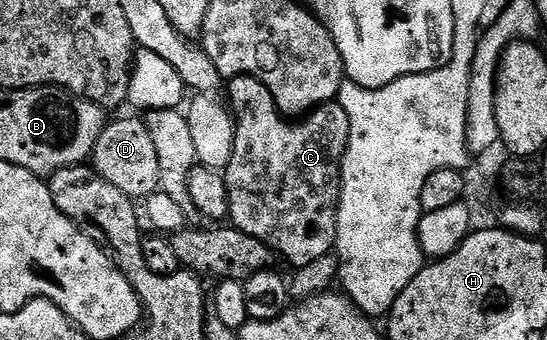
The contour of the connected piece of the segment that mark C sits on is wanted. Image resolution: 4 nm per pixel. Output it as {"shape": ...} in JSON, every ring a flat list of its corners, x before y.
{"shape":[[231,76,226,95,235,117,233,158,225,169,229,190,229,220,245,234,265,242,274,253,303,268,315,264,334,249,337,238,339,191,343,181,343,155,349,146,349,114,337,102,312,108,302,118,291,119,279,111,273,94,255,76]]}

